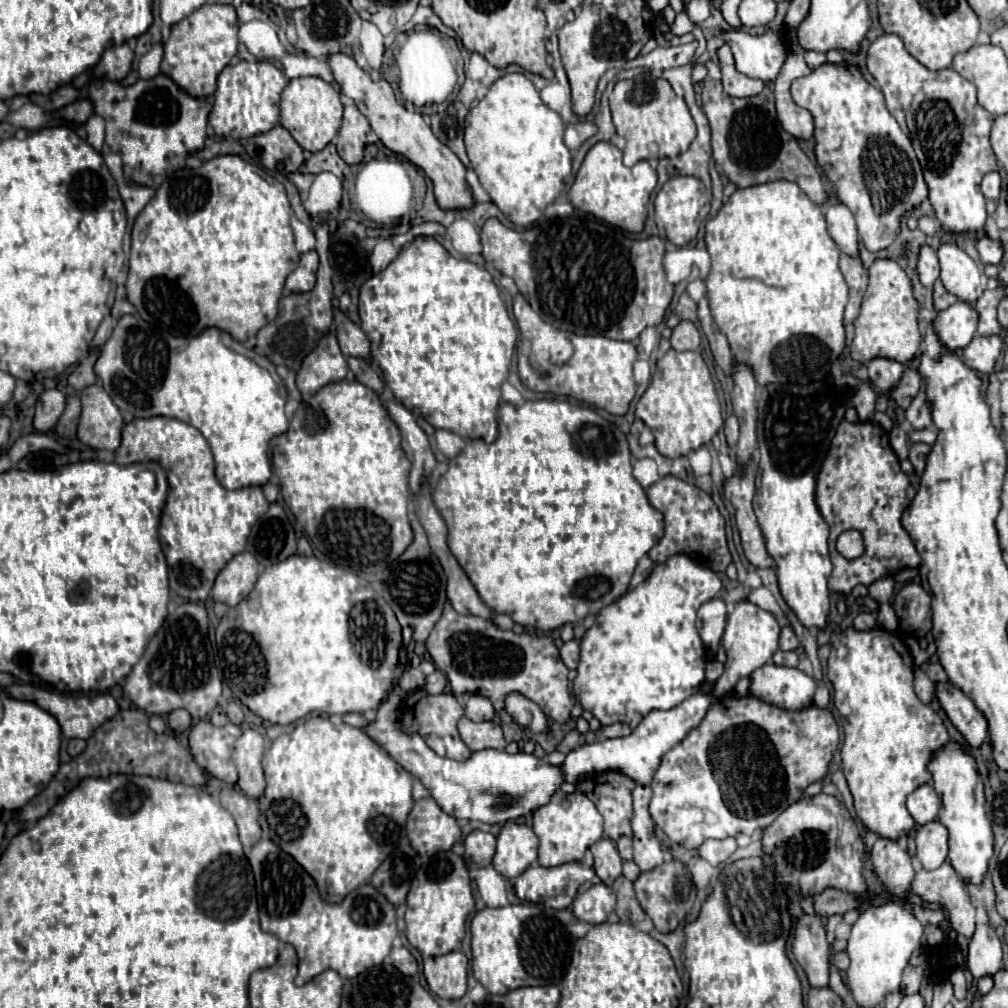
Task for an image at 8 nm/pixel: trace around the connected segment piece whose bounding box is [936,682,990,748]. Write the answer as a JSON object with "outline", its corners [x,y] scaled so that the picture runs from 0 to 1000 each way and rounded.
{"outline":[[[929,679],[929,688],[933,700],[938,704],[942,716],[950,722],[950,726],[958,732],[964,742],[972,742],[980,732],[980,716],[974,706],[966,700],[966,696],[948,681]]]}

